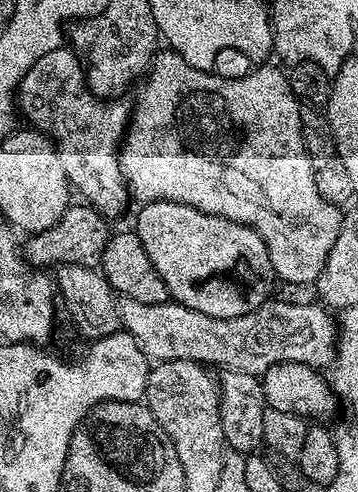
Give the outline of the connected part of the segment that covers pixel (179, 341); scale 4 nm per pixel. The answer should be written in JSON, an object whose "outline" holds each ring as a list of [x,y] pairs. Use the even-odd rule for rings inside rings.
{"outline":[[[120,298],[117,306],[122,330],[135,338],[139,348],[151,361],[188,359],[212,368],[260,377],[273,365],[282,363],[304,363],[316,369],[330,368],[335,361],[337,346],[337,323],[331,320],[332,312],[313,301],[286,303],[283,299],[277,299],[261,304],[253,313],[232,319],[209,317],[174,301],[161,305],[141,305],[132,299]]]}

